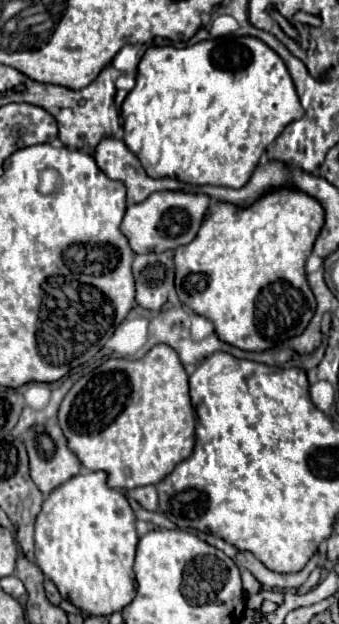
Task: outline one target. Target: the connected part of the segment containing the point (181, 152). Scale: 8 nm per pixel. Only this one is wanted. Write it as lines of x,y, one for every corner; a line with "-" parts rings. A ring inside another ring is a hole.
223,36
223,38
211,38
205,42
199,42
195,46
189,48
173,48
173,46
151,46
145,56
139,62
139,70
137,70
137,86
129,92
129,96
125,98
123,106
121,106
121,116
123,116
123,128
125,128
125,136
123,142
127,144
127,148
139,158
139,162
143,164
147,176
151,178
175,178
183,184
191,184
191,186
229,186
229,188
243,188
247,184
247,180
251,178
261,154
265,152
265,148
283,132
283,128
295,120
299,120
303,116
303,106
299,104
299,96
295,92
293,80
287,72
285,62
267,46
263,44
259,38
253,36

